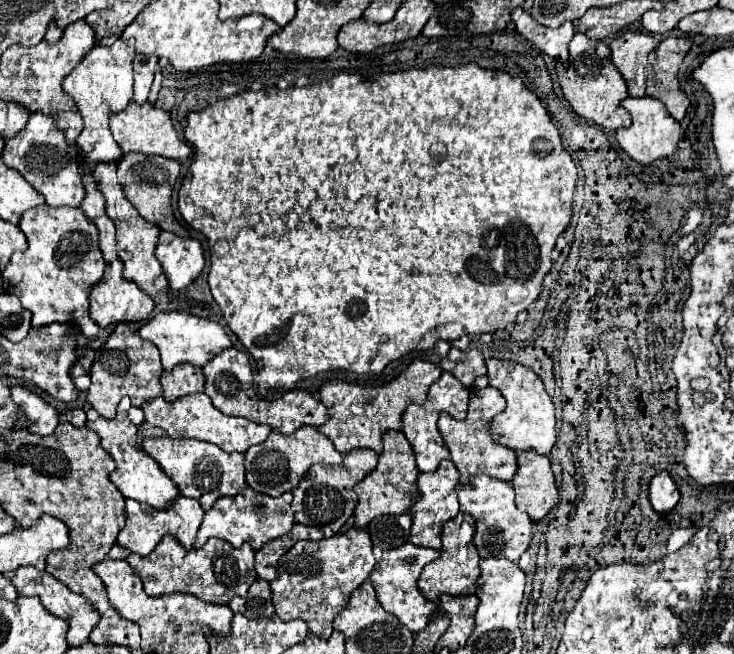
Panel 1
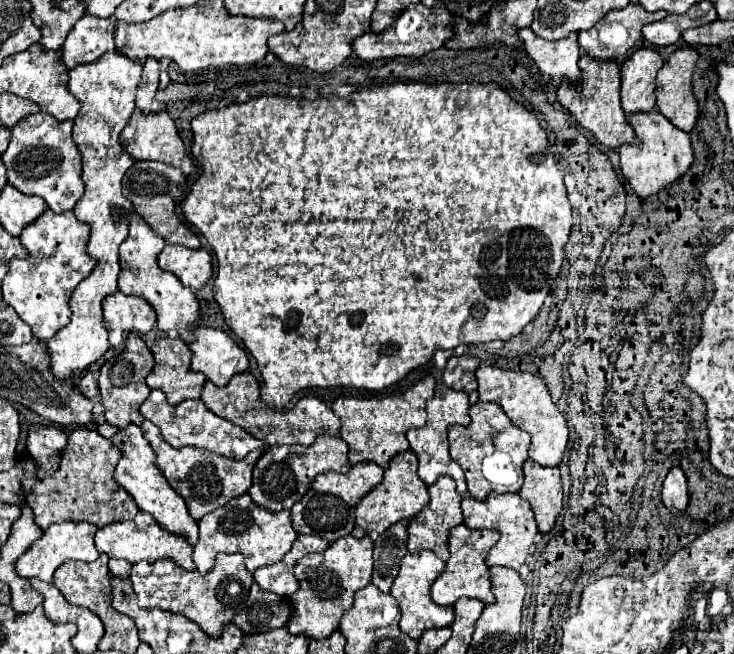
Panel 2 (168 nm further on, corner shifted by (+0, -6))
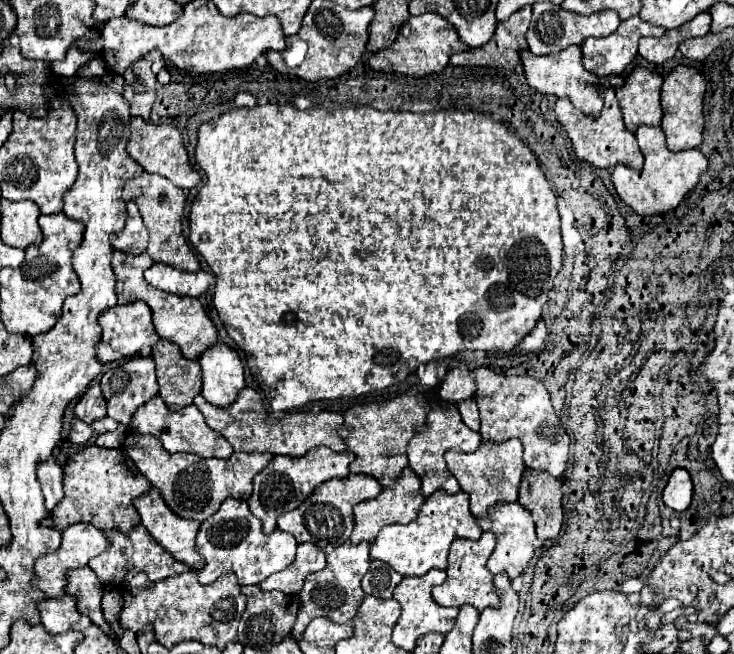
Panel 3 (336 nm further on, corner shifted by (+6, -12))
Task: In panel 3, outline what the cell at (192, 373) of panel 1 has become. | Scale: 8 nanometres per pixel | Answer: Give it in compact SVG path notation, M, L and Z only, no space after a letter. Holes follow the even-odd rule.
M158 340L152 346L152 358L156 362L156 378L164 404L170 410L192 404L202 388L198 362L184 358L180 348L168 340Z

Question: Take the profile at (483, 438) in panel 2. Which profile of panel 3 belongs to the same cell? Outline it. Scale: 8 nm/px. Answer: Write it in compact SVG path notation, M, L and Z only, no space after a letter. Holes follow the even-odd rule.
M506 440L504 444L488 444L482 442L476 452L460 452L460 450L448 450L444 454L448 470L454 474L454 478L460 482L460 488L470 496L470 510L474 516L484 518L488 508L498 502L516 502L518 500L518 484L520 476L524 472L522 462L522 444L520 440ZM496 478L498 482L492 482Z

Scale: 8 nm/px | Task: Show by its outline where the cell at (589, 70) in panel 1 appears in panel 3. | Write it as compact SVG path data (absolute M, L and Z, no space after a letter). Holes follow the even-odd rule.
M602 84L596 90L600 92L600 96L604 100L604 108L602 108L598 118L576 110L572 106L572 102L564 100L564 98L558 98L556 106L554 106L556 118L564 126L564 130L568 132L568 138L572 140L572 148L574 148L576 156L580 160L586 160L586 162L594 164L596 168L612 168L616 164L626 164L630 168L640 170L642 168L642 152L638 148L636 136L632 132L628 132L624 122L622 122L622 112L620 112L618 98L616 98L614 90L612 88L604 88Z

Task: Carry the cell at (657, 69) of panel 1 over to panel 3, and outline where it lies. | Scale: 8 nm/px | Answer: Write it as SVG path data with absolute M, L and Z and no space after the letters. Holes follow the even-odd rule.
M676 66L662 84L660 104L662 104L662 130L668 140L668 148L678 152L686 148L698 148L702 142L702 128L704 128L704 116L702 116L702 100L704 100L706 82L704 76L692 68L692 66Z

